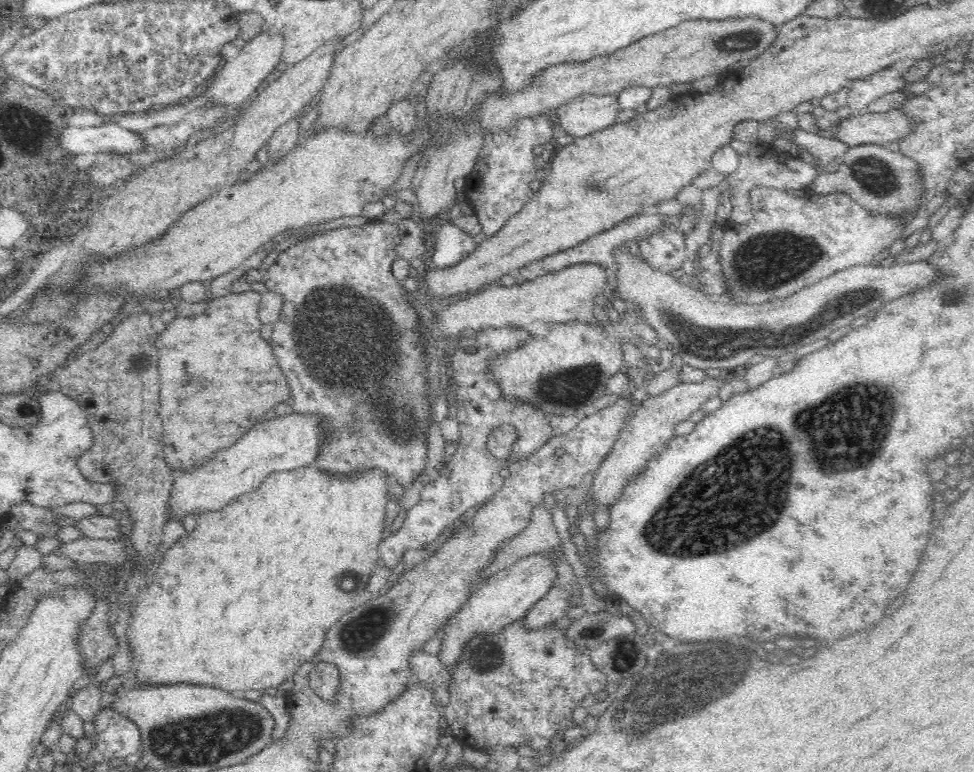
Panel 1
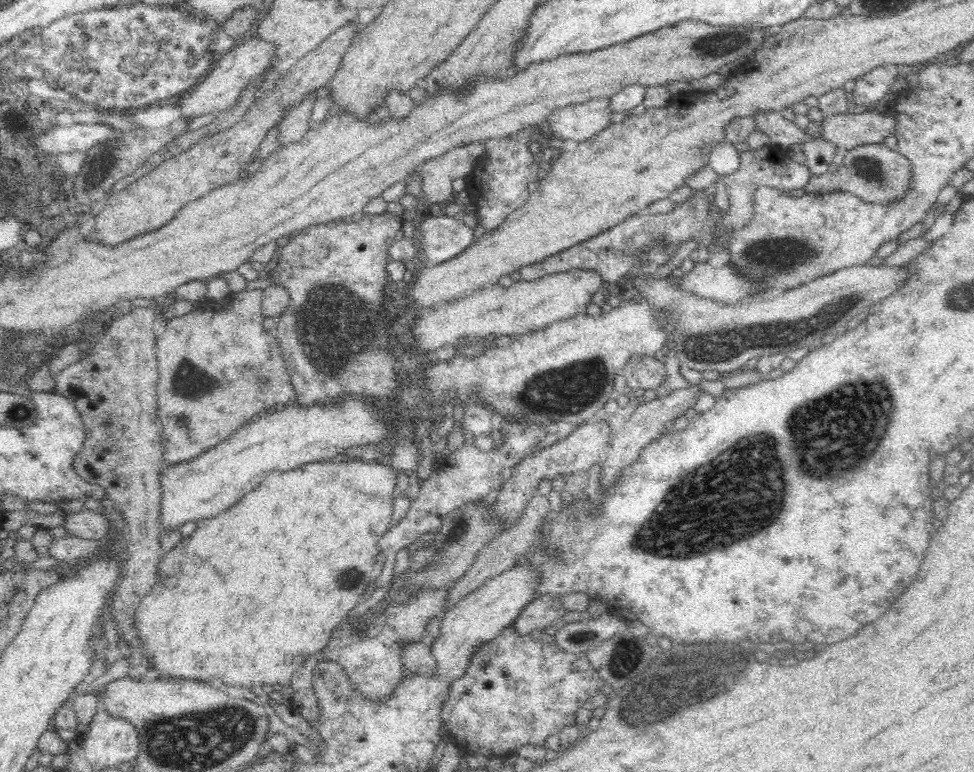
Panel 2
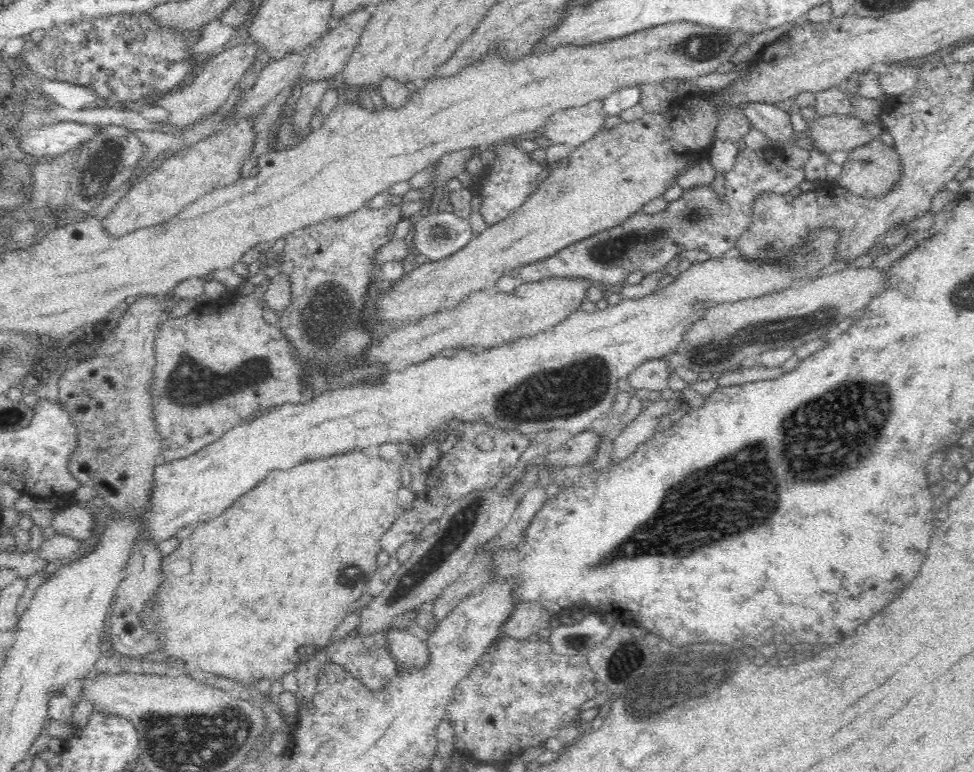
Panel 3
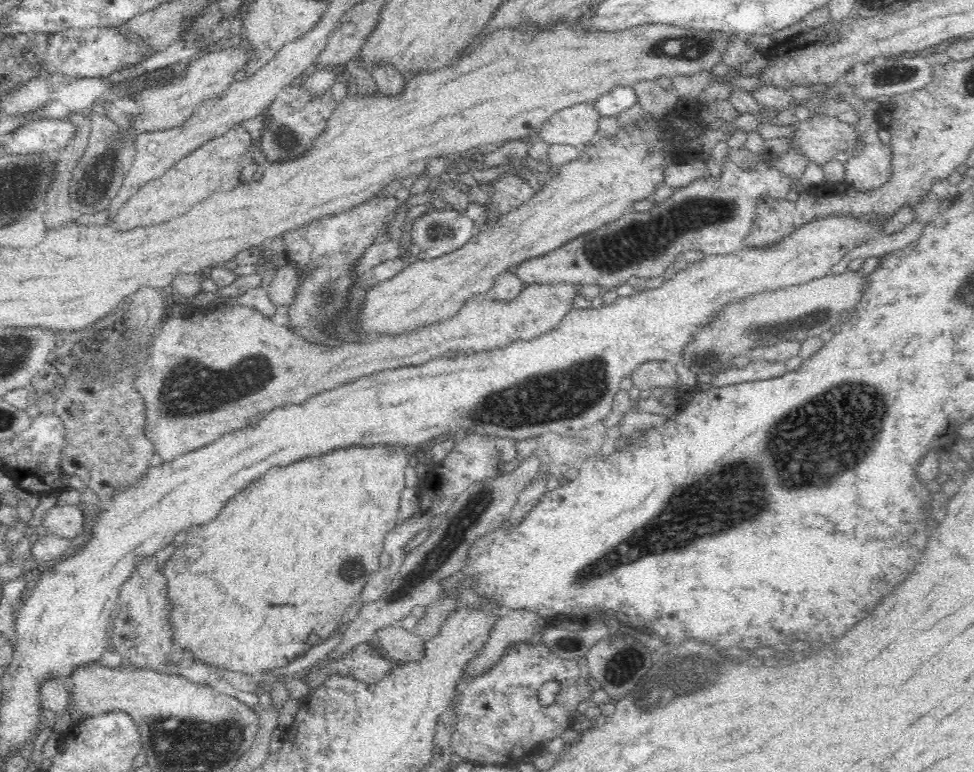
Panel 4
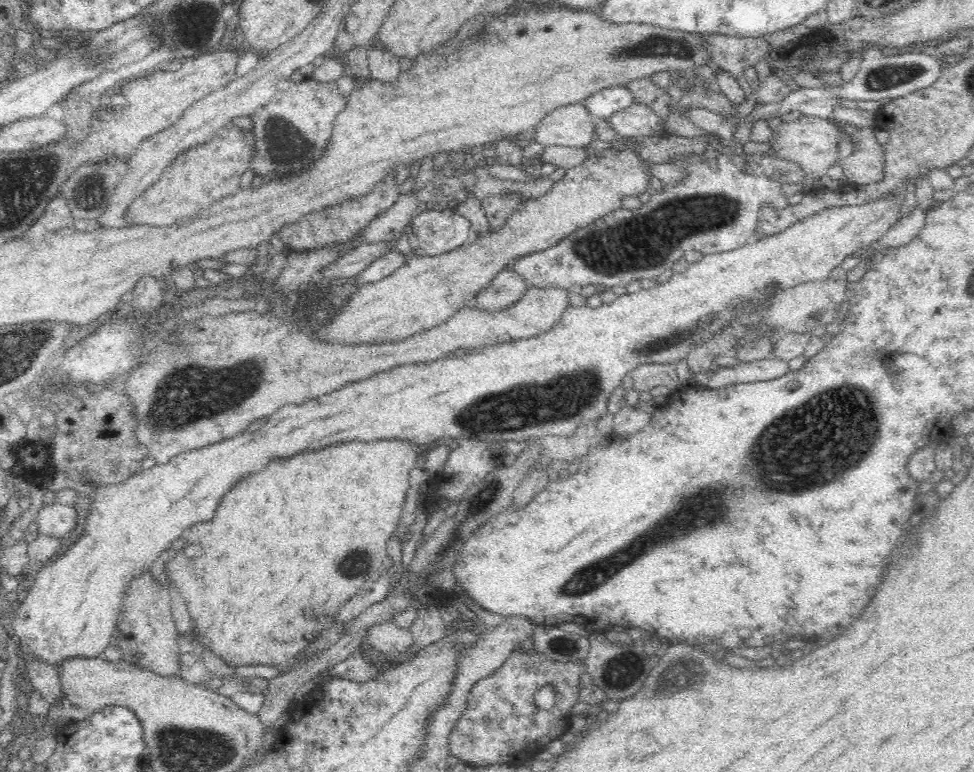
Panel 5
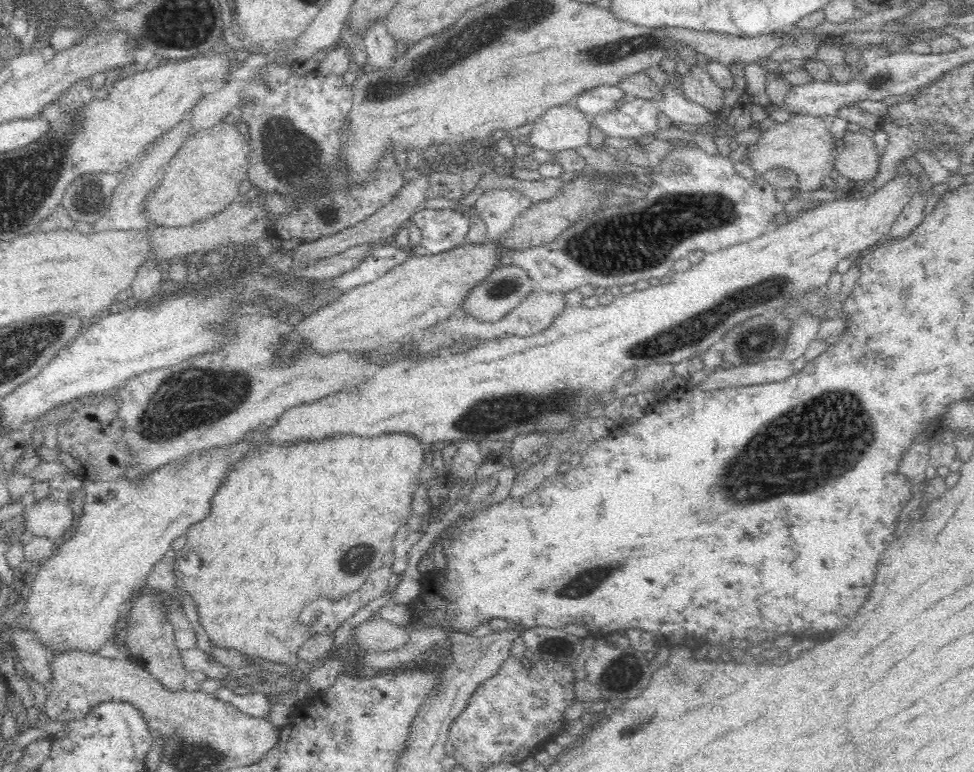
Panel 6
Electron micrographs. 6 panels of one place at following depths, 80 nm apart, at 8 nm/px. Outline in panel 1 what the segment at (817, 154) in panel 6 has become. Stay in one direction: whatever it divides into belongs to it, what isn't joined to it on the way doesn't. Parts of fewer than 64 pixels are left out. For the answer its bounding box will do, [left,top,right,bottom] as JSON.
[832,108,915,147]

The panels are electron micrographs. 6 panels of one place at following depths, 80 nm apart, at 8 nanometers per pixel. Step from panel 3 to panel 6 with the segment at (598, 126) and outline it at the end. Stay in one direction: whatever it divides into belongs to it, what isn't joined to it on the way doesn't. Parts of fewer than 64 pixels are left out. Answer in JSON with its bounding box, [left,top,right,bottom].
[526,104,590,152]

